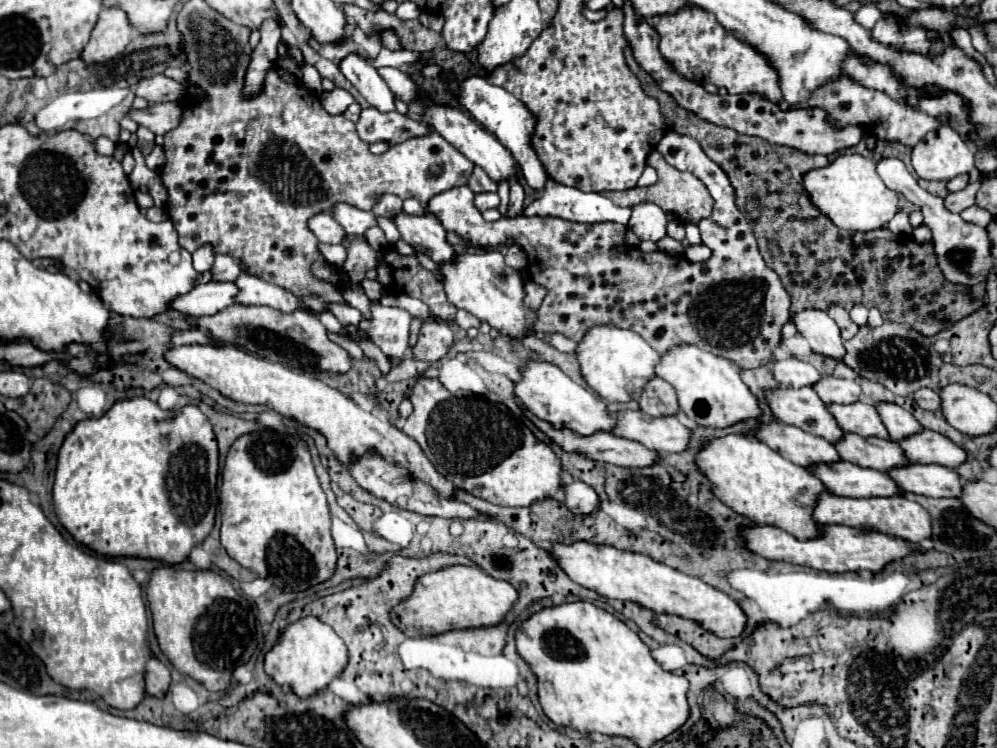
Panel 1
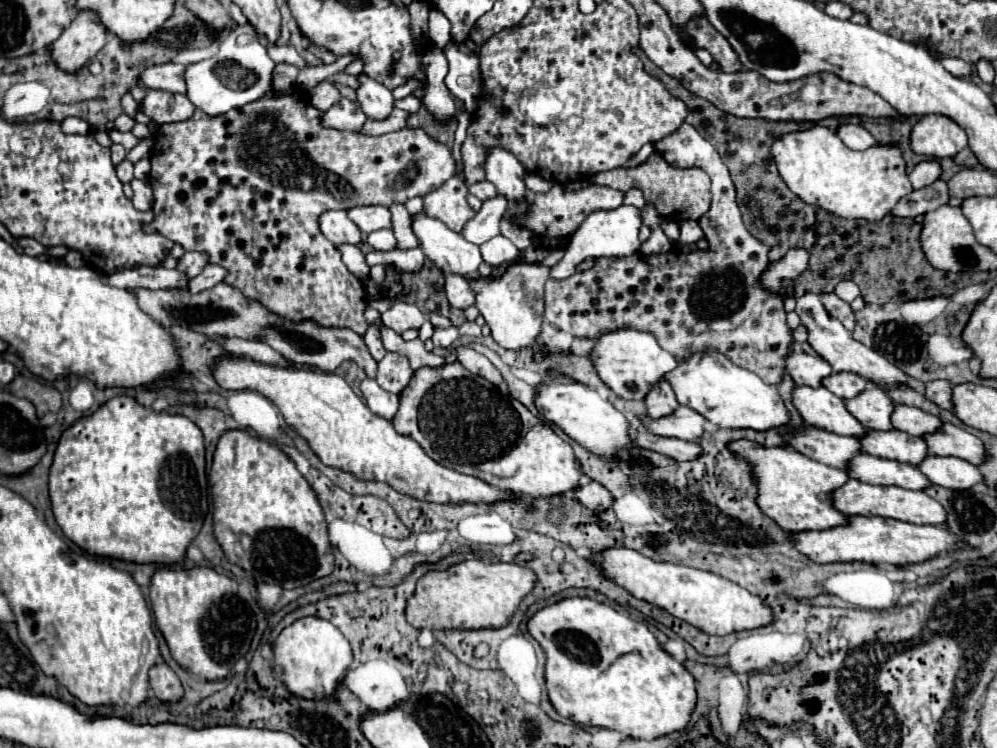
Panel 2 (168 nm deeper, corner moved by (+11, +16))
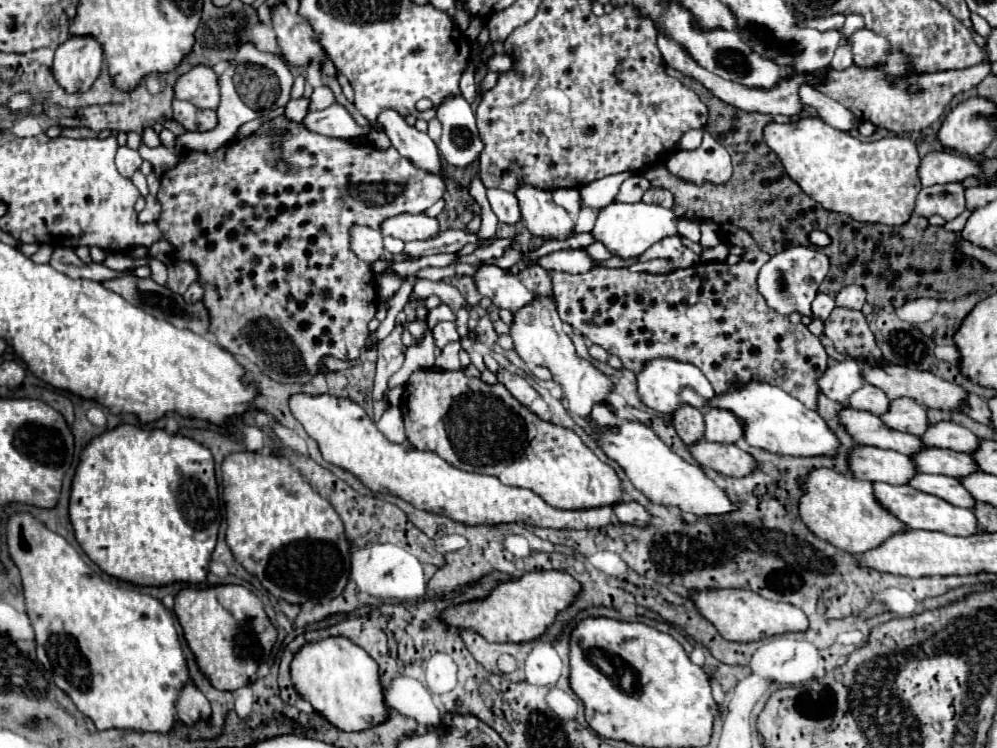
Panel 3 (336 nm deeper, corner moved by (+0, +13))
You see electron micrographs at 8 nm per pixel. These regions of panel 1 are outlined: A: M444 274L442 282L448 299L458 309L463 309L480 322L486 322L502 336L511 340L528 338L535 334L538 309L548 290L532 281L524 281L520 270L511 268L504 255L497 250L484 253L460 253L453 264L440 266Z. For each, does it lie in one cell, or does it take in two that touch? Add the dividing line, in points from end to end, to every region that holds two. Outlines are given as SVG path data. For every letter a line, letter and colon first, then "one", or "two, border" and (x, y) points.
A: two, border (525, 282), (523, 284), (525, 291), (523, 301), (529, 307), (537, 309)

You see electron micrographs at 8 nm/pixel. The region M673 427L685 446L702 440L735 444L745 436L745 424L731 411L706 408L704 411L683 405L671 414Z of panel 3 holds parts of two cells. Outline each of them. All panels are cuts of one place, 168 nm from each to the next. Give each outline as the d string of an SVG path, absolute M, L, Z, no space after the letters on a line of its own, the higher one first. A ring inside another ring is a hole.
M683 405L671 414L673 427L685 446L694 445L704 440L706 423L704 412L691 405Z
M706 408L704 411L706 431L704 441L735 444L745 436L745 424L731 411Z

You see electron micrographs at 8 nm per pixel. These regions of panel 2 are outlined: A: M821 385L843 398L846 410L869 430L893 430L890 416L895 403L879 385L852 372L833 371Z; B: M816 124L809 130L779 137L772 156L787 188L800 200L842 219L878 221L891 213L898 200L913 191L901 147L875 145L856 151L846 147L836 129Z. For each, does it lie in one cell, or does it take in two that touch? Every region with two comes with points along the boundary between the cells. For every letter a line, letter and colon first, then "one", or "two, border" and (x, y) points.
A: two, border (868, 382), (862, 391), (852, 397), (843, 399)
B: one

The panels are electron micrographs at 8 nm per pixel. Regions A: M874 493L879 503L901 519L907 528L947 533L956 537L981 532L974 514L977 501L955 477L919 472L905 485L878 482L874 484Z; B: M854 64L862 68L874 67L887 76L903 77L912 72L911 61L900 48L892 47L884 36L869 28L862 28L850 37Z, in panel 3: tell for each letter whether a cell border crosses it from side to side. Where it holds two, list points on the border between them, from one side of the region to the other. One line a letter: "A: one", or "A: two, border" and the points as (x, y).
A: two, border (907, 484), (943, 498), (955, 506), (962, 506), (973, 510)
B: one

